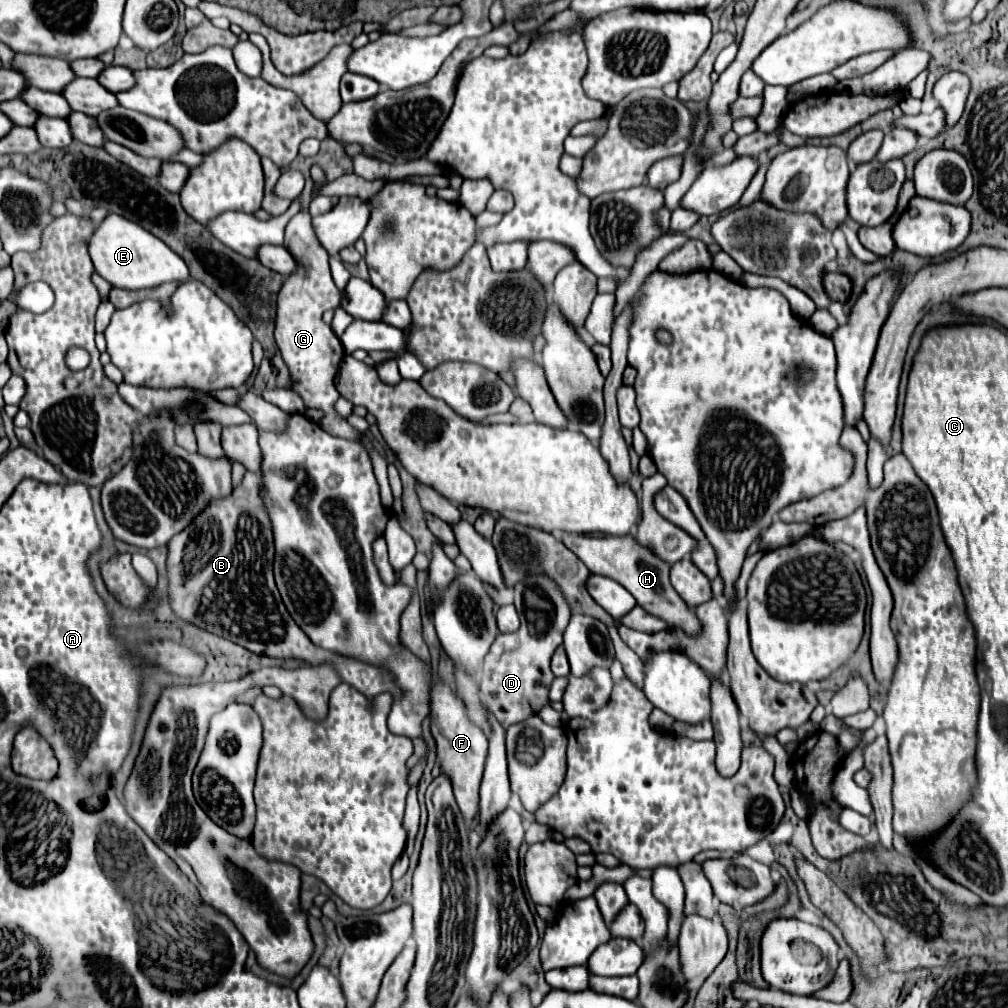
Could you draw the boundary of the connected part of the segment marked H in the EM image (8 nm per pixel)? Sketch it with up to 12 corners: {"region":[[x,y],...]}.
{"region":[[564,534],[590,572],[614,578],[644,606],[684,626],[700,622],[670,586],[670,566],[634,534]]}

